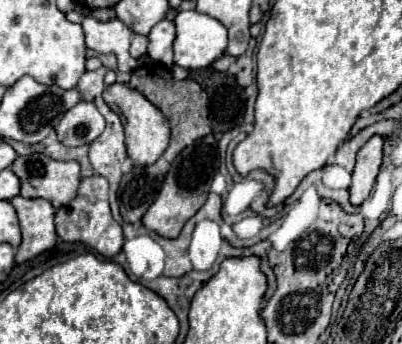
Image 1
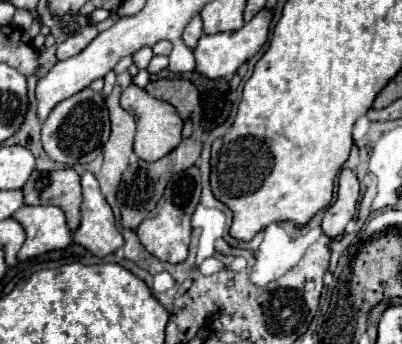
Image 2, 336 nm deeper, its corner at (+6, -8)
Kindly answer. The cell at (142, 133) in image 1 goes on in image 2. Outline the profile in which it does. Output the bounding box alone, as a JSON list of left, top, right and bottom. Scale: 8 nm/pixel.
[121,84,183,162]

